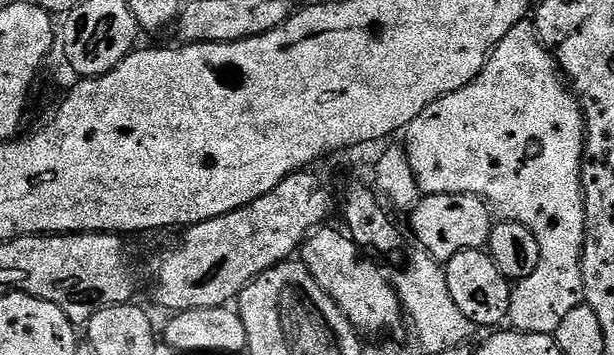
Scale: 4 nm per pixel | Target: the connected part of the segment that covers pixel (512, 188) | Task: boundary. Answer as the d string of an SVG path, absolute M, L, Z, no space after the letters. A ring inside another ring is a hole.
M530 19L522 20L501 42L493 49L487 64L477 74L469 86L457 90L453 94L443 96L440 100L435 100L432 104L427 104L417 118L405 130L407 136L407 161L415 175L415 181L420 193L432 196L433 194L473 194L481 196L490 202L497 209L499 207L500 217L503 220L515 220L518 224L531 231L533 238L537 238L537 246L541 250L541 262L537 262L537 270L529 274L529 278L518 281L511 289L511 305L507 320L510 327L517 332L532 332L533 334L554 334L557 326L578 304L584 303L583 299L583 243L585 242L585 206L583 205L583 145L585 143L585 121L582 107L575 95L571 91L568 81L565 79L556 59L548 52L545 45L539 41L539 36L535 33L535 25Z

